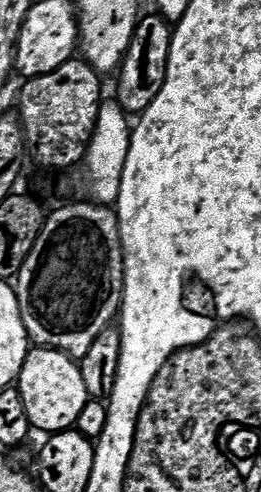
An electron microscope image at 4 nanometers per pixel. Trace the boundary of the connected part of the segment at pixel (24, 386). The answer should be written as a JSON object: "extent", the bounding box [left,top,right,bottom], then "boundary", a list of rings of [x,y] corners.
{"extent":[17,349,89,436],"boundary":[[[28,349],[27,359],[17,379],[17,389],[30,425],[36,431],[44,430],[44,435],[47,436],[72,429],[89,403],[80,363],[68,354],[62,354],[60,350]]]}

